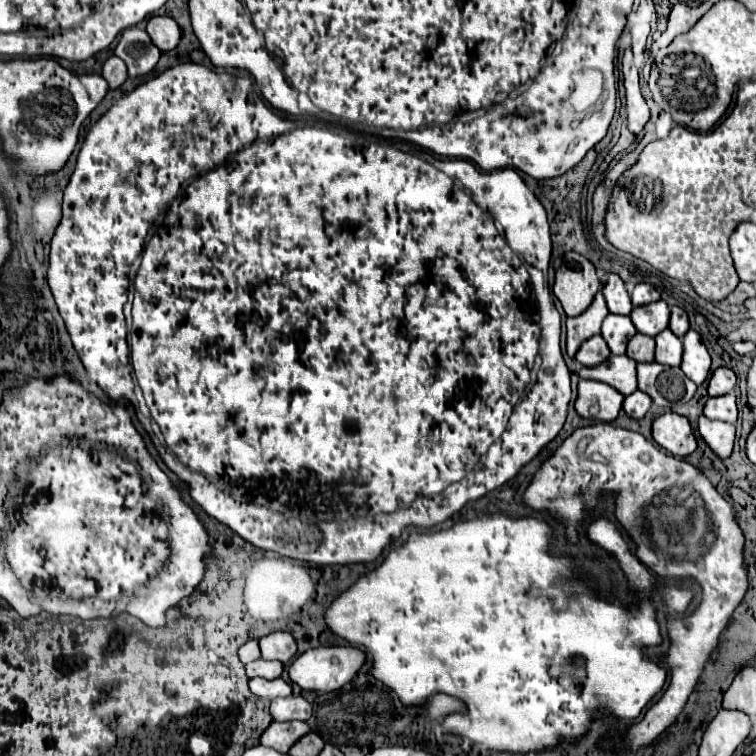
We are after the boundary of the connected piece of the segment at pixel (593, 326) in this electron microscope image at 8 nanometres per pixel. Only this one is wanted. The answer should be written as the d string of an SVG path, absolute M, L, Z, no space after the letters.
M599 291L593 299L593 303L577 317L567 317L567 355L573 357L579 349L579 345L597 335L599 329L601 329L601 323L603 323L603 317L607 317L609 309L605 305L605 299L603 299L603 293Z

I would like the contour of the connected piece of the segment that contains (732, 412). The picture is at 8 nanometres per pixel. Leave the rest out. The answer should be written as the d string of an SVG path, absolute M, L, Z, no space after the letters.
M727 393L727 395L721 395L721 397L709 397L707 403L705 403L705 407L703 407L703 415L707 419L735 423L737 421L735 395L733 393Z

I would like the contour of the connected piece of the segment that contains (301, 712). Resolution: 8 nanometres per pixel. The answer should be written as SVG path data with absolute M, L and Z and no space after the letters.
M281 697L271 701L269 713L273 721L307 721L311 717L311 703L305 697Z

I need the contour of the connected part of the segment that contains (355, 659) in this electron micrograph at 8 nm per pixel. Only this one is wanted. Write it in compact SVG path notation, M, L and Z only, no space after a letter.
M317 647L301 653L289 667L289 679L297 683L303 691L315 693L331 693L345 683L349 683L355 673L361 669L365 661L365 653L357 647Z

